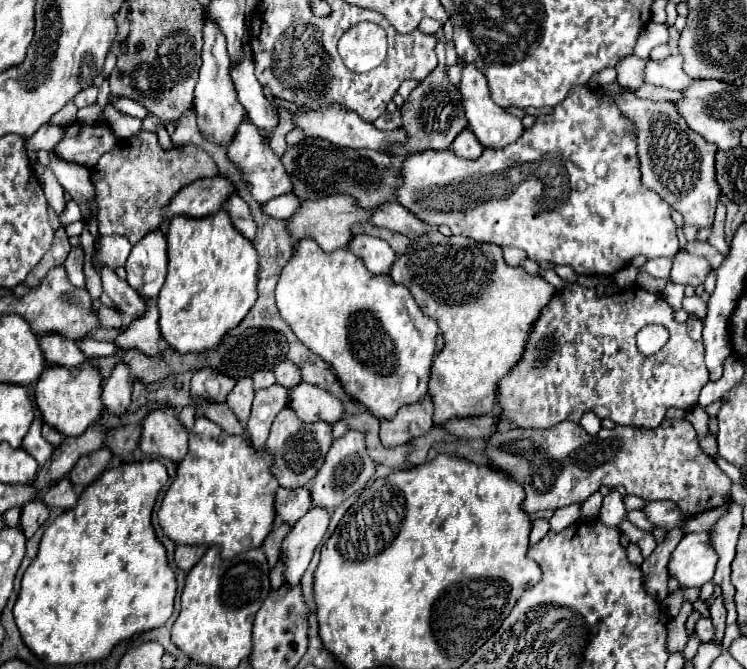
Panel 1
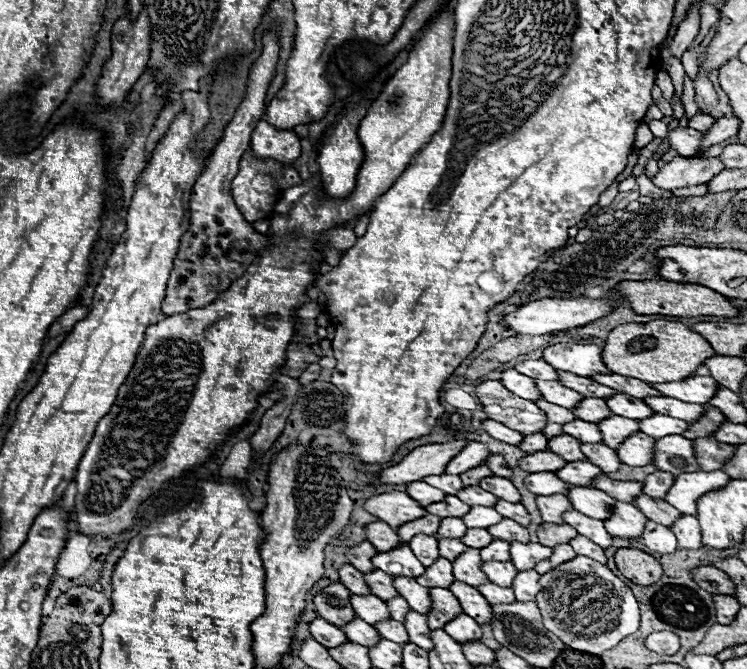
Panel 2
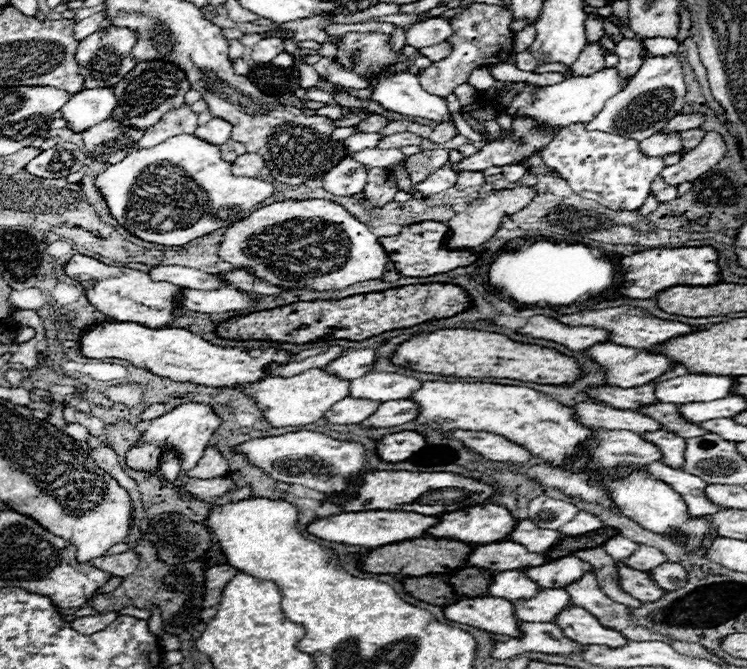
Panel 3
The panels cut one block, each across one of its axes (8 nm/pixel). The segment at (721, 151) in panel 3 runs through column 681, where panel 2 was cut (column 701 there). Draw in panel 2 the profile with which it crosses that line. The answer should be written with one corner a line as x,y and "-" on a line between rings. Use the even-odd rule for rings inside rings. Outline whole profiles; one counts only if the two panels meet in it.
676,156
672,162
660,168
660,172
652,178
652,182
662,190
672,192
676,188
708,184
722,170
724,166
718,158
702,160
700,156
692,156
692,158

